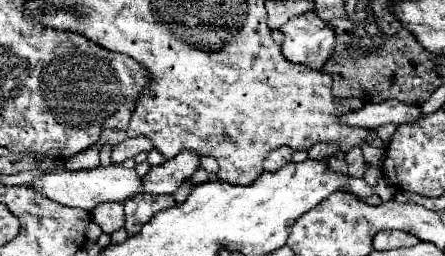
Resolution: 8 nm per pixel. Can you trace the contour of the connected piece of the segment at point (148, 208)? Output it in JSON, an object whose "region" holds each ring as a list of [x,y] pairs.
{"region":[[[186,180],[174,194],[136,194],[134,198],[124,202],[126,208],[126,232],[136,234],[140,228],[160,210],[182,204],[192,192],[192,182]]]}

